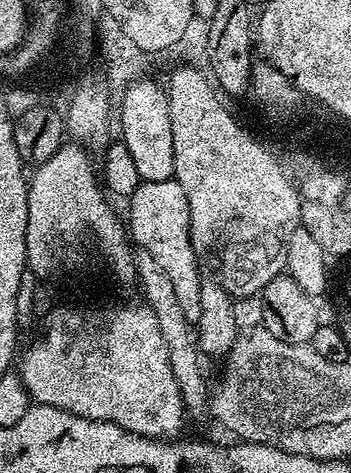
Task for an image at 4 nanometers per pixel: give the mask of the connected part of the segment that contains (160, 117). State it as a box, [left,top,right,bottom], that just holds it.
[118,80,174,181]

